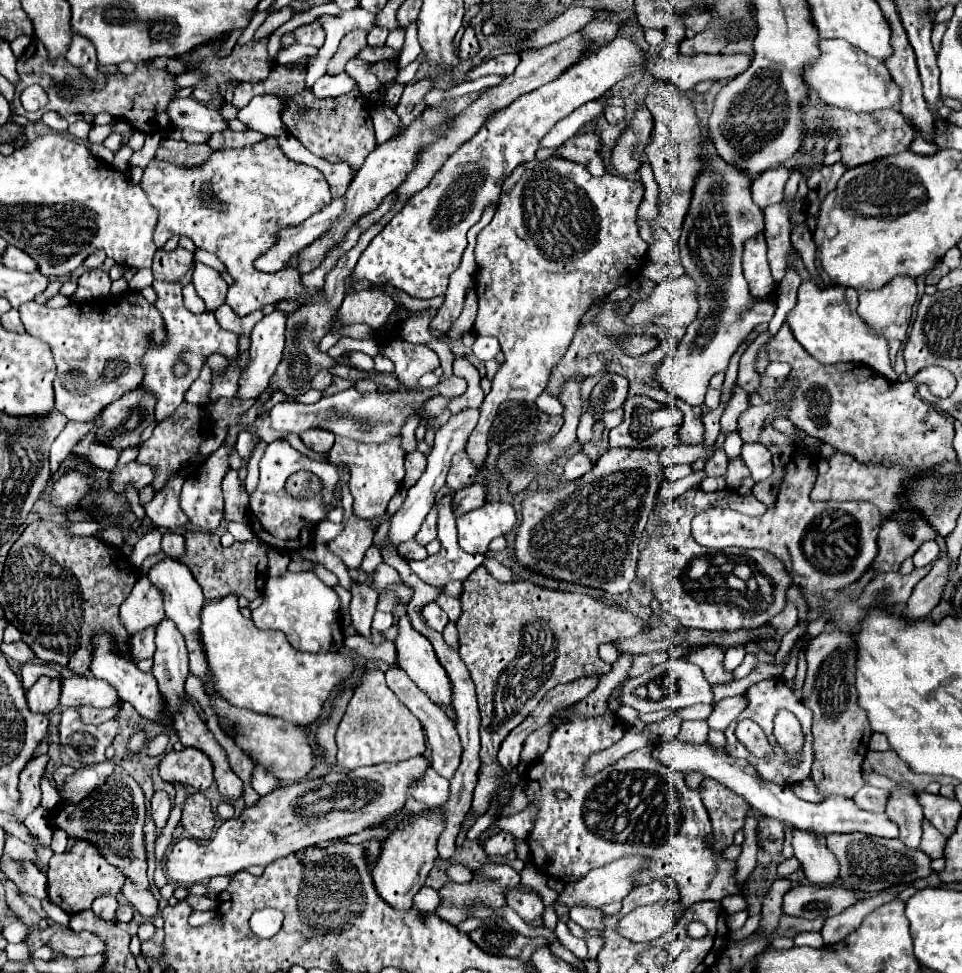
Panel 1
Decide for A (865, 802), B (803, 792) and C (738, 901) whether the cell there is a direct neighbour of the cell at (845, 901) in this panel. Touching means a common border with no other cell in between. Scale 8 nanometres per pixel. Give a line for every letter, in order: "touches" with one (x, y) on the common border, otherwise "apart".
A: apart
B: apart
C: apart

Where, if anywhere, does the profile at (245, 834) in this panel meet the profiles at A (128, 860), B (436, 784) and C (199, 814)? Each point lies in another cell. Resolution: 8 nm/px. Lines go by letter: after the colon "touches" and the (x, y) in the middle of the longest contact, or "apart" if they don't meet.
A: apart
B: touches (418, 781)
C: touches (205, 840)

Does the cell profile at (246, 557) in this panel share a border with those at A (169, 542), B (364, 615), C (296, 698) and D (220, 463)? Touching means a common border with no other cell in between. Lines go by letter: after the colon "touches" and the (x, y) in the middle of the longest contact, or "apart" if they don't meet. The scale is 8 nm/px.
A: touches (185, 544)
B: apart
C: touches (222, 596)
D: touches (202, 530)

